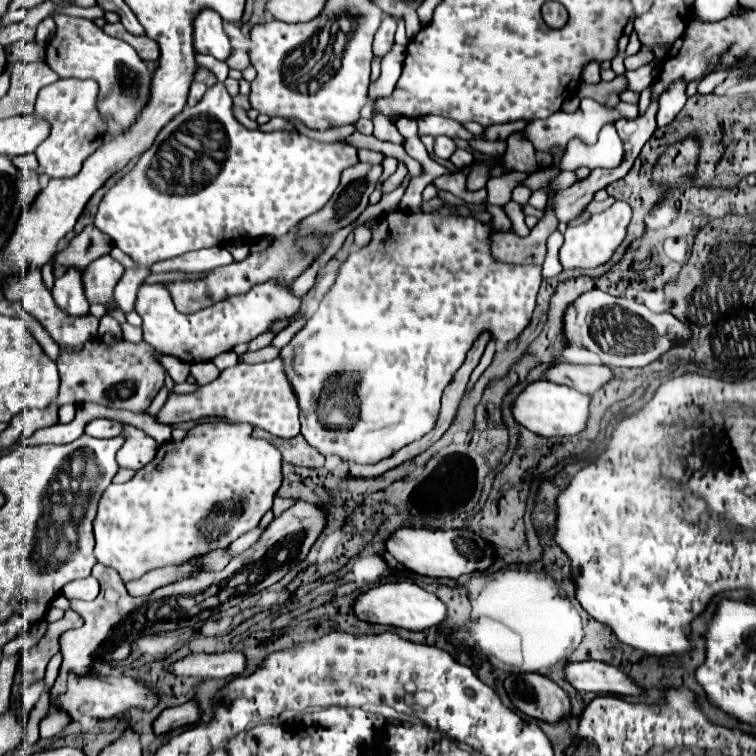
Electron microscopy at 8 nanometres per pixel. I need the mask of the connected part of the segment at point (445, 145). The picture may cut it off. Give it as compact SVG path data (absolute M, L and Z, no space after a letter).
M443 135L435 137L434 153L439 158L450 159L456 149L453 139Z

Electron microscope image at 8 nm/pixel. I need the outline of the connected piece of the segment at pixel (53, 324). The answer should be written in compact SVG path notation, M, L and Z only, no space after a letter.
M33 268L31 272L27 272L25 276L21 278L9 278L5 280L3 284L3 290L5 290L5 298L7 300L13 300L13 302L21 302L21 306L33 314L43 326L45 330L51 334L51 338L59 344L59 346L81 346L85 340L91 340L97 336L97 326L99 326L99 318L91 316L91 314L85 314L85 316L69 316L65 314L53 300L51 292L45 288L43 280L41 280L41 270L39 268Z

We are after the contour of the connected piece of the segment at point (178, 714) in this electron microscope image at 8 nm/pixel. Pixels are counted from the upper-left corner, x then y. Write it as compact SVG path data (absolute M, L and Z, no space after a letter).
M185 702L181 706L175 706L175 708L167 708L159 714L159 718L153 722L153 734L165 734L165 732L171 732L175 728L181 728L181 726L187 726L187 724L193 724L197 722L201 716L199 708L195 706L195 702Z

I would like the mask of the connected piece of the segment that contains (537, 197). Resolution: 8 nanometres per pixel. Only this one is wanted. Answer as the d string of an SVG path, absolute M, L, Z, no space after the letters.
M537 190L532 192L528 203L537 210L544 211L547 203L547 191Z

